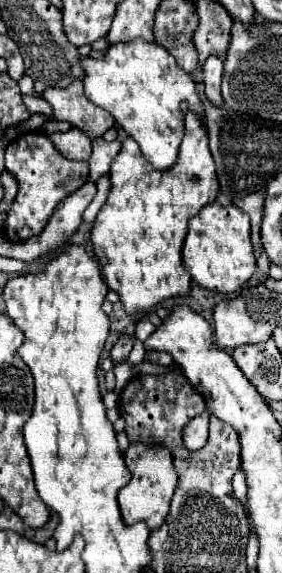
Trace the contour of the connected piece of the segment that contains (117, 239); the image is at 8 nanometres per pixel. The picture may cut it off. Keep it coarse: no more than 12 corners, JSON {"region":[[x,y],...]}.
{"region":[[187,111],[173,169],[127,137],[91,229],[127,315],[187,297],[187,221],[219,193]]}

